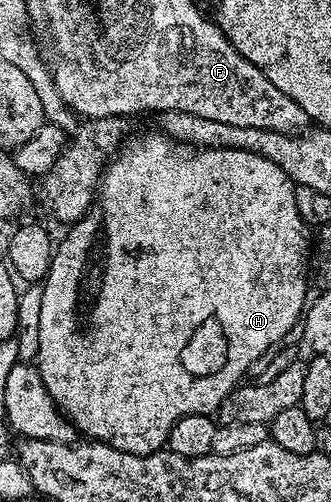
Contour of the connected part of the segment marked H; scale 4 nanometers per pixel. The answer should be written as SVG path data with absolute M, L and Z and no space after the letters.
M155 133L146 135L144 143L130 143L131 141L129 141L105 165L102 177L98 183L98 197L95 199L94 205L78 221L71 223L69 230L72 231L61 242L59 239L58 245L55 247L52 263L48 269L48 277L42 283L44 291L40 294L40 315L36 318L36 359L34 359L34 365L42 376L42 384L46 388L46 392L52 397L52 403L76 427L81 435L87 436L92 440L114 443L122 452L130 452L131 454L157 454L159 450L165 449L168 445L170 428L174 428L174 424L178 424L178 420L182 420L182 416L190 416L191 414L215 415L220 409L222 400L226 400L229 392L245 381L250 364L254 364L254 360L265 357L268 350L284 342L286 332L290 332L290 328L294 328L294 324L301 321L302 315L306 310L306 303L310 298L310 293L308 294L308 282L310 286L310 228L298 216L298 204L296 203L297 185L292 178L286 176L286 172L282 172L282 168L278 168L278 164L274 164L274 160L249 150L226 148L225 146L219 148L197 148L187 142L178 142L175 138L167 137L163 133Z

